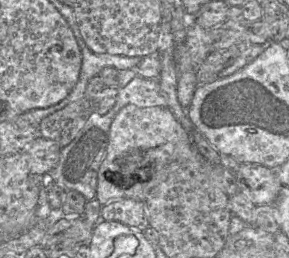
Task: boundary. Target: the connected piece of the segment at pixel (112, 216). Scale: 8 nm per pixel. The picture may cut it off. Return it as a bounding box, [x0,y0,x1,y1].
[100,198,150,232]

